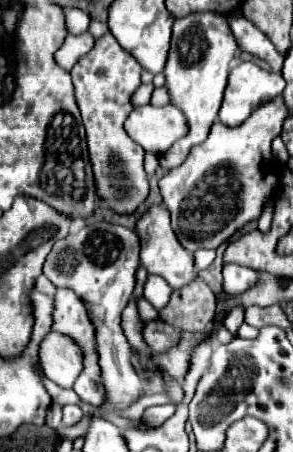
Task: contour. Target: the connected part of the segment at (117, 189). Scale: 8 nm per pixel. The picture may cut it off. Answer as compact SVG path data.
M109 32L97 38L93 50L85 54L71 70L75 100L87 130L87 146L97 180L97 192L101 192L101 206L109 206L119 214L135 212L149 194L149 182L143 170L145 150L135 144L123 128L129 112L133 110L129 96L141 84L139 76L141 66L137 60L125 52Z

